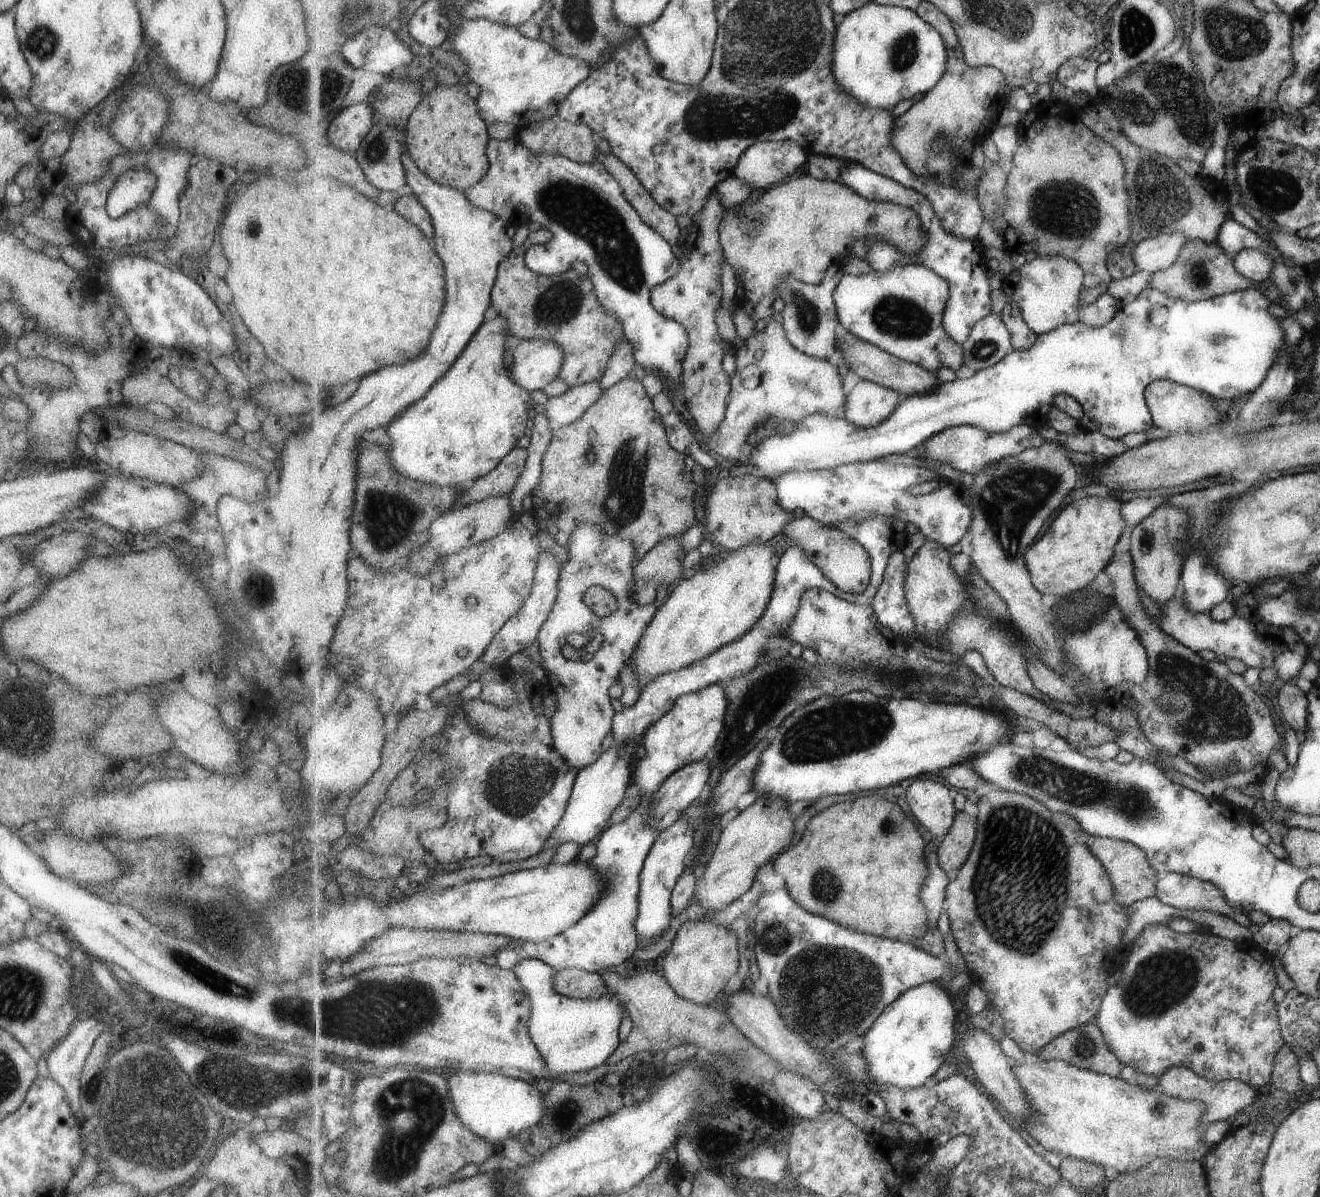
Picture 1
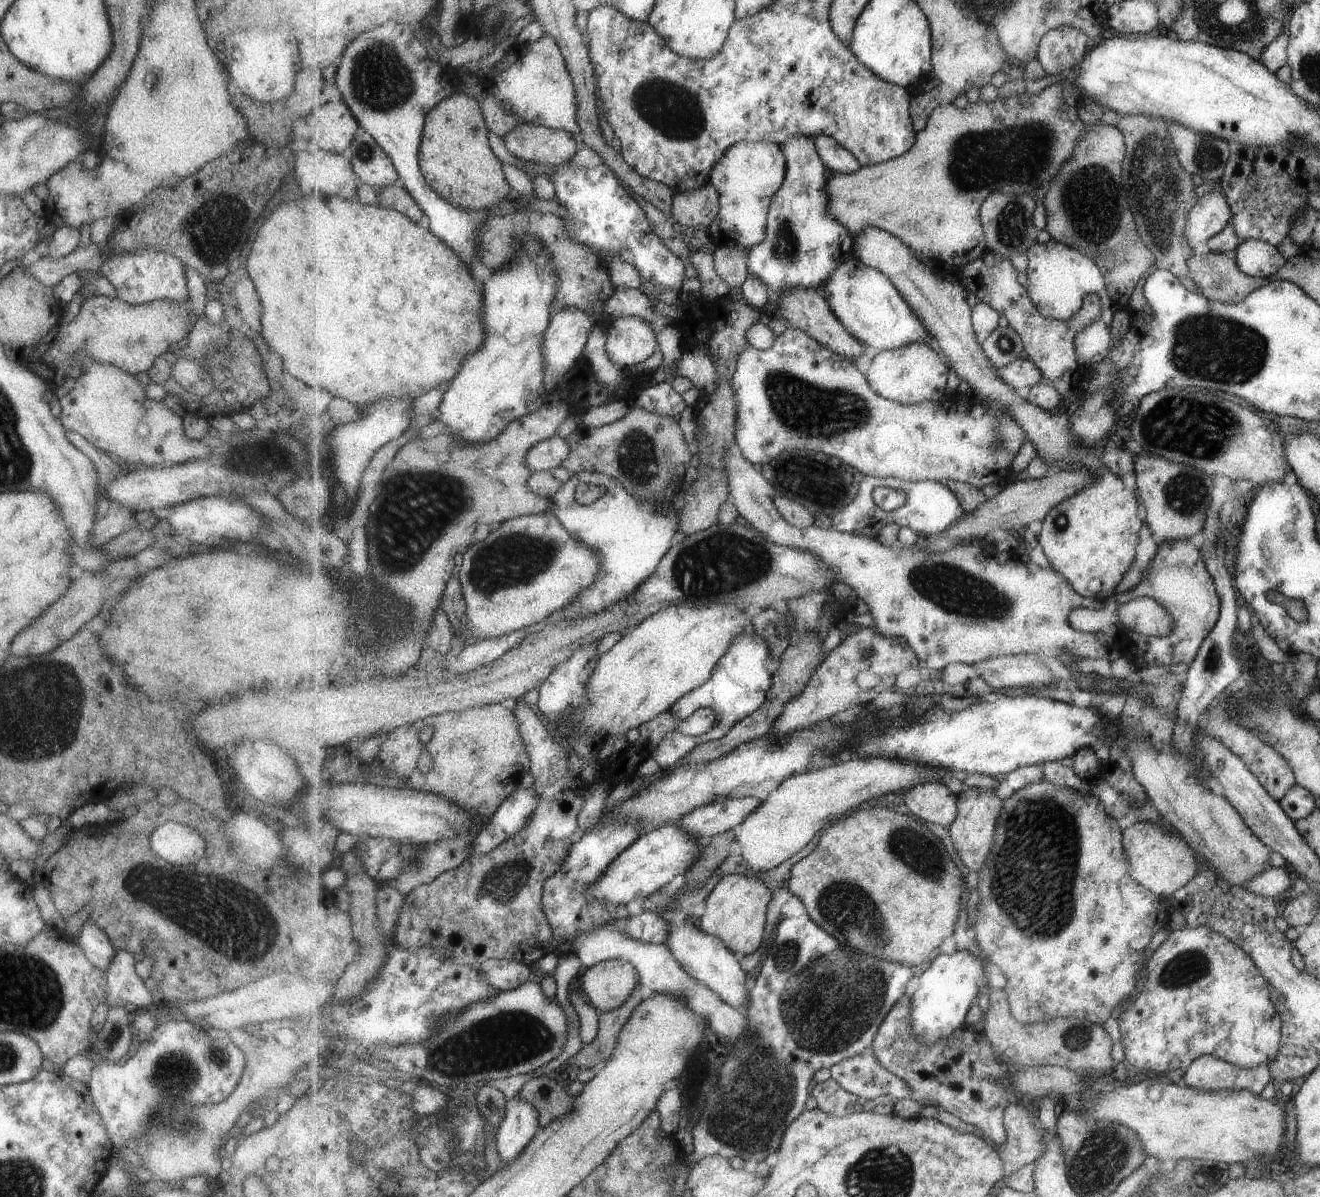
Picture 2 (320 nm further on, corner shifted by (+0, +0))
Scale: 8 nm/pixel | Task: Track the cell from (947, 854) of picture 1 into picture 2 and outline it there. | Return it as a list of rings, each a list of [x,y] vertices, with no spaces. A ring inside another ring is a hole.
[[[965,788],[958,795],[958,818],[950,827],[950,835],[955,844],[955,850],[959,852],[961,860],[971,870],[983,870],[987,856],[995,843],[995,834],[998,832],[999,818],[1002,817],[1003,806],[1006,800],[997,796],[997,790],[985,788]]]

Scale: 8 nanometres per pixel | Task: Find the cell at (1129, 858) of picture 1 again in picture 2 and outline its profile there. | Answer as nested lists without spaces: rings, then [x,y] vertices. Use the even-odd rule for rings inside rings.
[[[1137,821],[1127,826],[1122,831],[1122,846],[1130,862],[1130,878],[1163,899],[1187,885],[1187,882],[1190,882],[1198,873],[1196,853],[1175,832],[1167,832],[1159,824]]]

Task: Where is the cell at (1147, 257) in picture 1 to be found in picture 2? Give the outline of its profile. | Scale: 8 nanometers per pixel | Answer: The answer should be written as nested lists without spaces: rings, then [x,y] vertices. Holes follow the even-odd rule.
[[[1217,190],[1203,194],[1187,218],[1183,242],[1187,242],[1187,246],[1193,248],[1199,243],[1209,241],[1227,225],[1230,218],[1230,208],[1225,196]]]

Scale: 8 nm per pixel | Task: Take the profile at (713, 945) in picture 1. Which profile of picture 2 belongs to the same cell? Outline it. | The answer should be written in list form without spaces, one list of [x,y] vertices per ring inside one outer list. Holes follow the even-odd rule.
[[[739,874],[725,875],[707,897],[706,912],[697,922],[704,932],[721,938],[733,953],[751,955],[763,942],[763,930],[766,929],[768,922],[768,911],[774,904],[775,898],[776,892],[771,892],[771,888],[766,888],[765,884],[757,878],[751,880]]]

